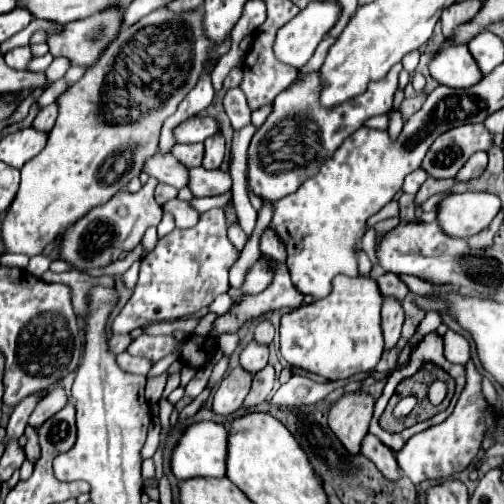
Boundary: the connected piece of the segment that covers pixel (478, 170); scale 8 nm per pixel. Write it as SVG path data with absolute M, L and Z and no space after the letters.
M478 151L478 153L474 153L474 155L466 161L466 165L458 171L456 179L458 179L458 181L470 181L470 179L482 175L482 171L486 169L486 165L488 165L486 153L484 153L484 151Z

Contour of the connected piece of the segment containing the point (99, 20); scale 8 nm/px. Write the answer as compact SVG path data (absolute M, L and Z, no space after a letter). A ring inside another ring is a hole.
M100 11L86 19L66 23L60 33L48 33L46 43L54 57L66 57L70 59L72 65L92 67L100 59L100 55L106 51L106 47L118 37L120 27L122 27L122 11Z

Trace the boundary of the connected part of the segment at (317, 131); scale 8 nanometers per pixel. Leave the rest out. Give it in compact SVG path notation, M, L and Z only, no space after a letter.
M398 63L388 71L388 75L376 83L368 85L368 91L352 103L342 103L340 107L320 107L316 103L316 91L320 91L320 71L308 73L298 79L290 89L282 91L274 103L272 113L266 117L262 127L254 133L248 149L248 187L262 201L276 201L294 193L306 179L318 173L320 165L332 155L340 143L352 135L362 123L374 115L390 115L390 135L396 139L404 119L398 109L394 109L392 99L398 87L398 73L402 65Z

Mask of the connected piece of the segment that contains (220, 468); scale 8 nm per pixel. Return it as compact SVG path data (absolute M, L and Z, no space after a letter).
M214 421L192 423L182 431L172 455L170 455L170 471L176 479L192 479L192 477L224 477L226 469L226 437L228 429Z

